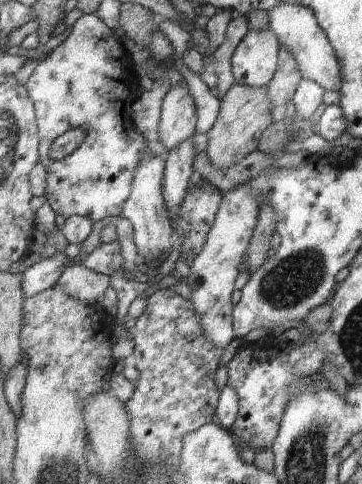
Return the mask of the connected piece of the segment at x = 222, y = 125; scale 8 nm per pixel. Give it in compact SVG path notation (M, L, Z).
M235 84L221 100L218 121L207 135L206 155L215 169L228 169L242 162L248 154L256 151L264 130L273 124L272 102L268 98L268 87L252 88L246 84Z

